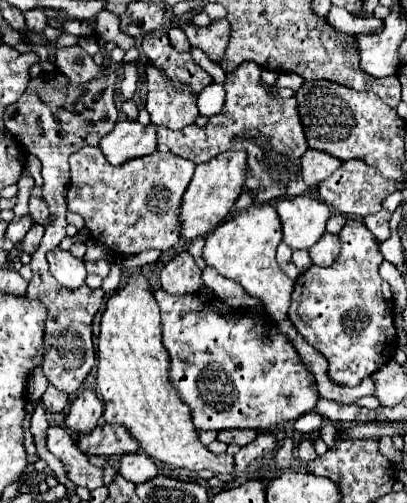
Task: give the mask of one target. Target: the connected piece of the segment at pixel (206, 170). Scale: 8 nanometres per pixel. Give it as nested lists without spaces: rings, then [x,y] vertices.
[[[223,152],[223,154],[217,154],[213,160],[199,164],[183,196],[181,234],[189,238],[199,238],[215,230],[225,220],[225,216],[231,212],[237,198],[241,196],[245,188],[245,176],[247,176],[247,154],[245,152]]]

